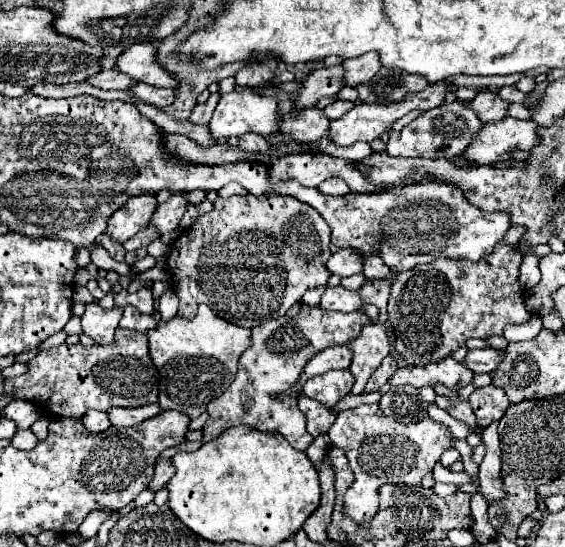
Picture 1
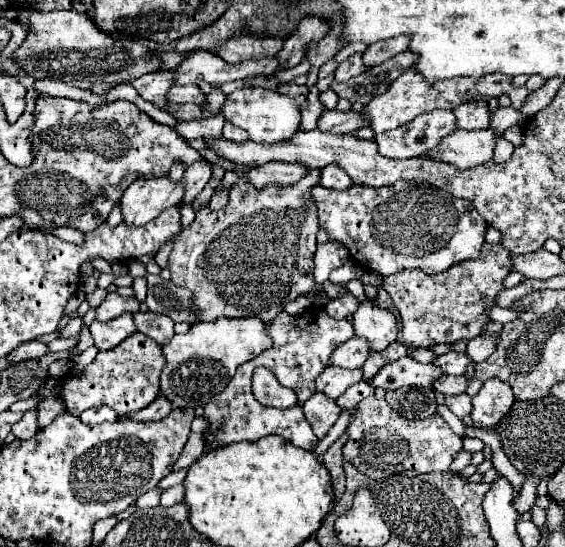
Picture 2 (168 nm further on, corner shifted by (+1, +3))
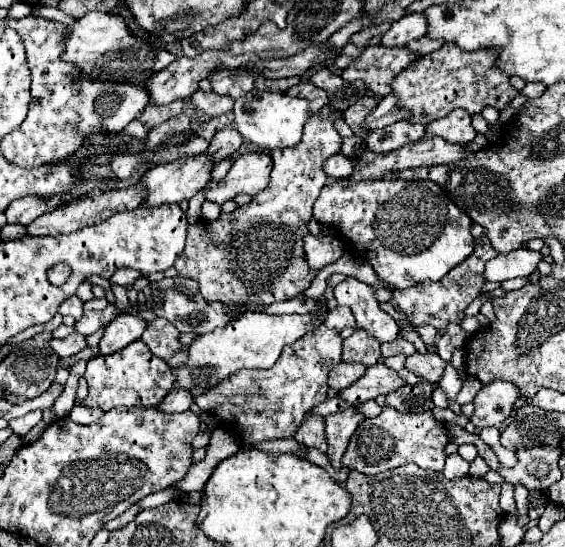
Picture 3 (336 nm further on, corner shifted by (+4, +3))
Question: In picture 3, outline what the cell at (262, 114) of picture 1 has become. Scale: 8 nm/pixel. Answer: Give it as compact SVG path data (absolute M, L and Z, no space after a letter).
M250 91L234 101L234 127L256 147L270 151L274 147L294 147L302 139L302 127L308 119L308 101L284 93Z

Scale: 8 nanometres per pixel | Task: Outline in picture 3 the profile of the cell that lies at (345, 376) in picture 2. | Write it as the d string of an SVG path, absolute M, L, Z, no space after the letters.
M340 363L330 371L328 387L338 393L338 391L350 387L356 379L360 379L364 375L364 371L366 371L366 367L362 363Z

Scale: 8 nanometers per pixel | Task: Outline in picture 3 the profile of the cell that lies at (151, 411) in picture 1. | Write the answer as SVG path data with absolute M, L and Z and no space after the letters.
M174 387L166 399L158 405L158 411L162 413L178 413L178 411L188 411L192 405L192 395L188 391L182 391L178 387Z

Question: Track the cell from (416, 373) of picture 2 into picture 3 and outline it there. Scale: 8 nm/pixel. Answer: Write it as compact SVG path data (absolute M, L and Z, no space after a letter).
M382 361L370 365L358 381L354 381L346 391L340 395L346 395L346 401L350 405L364 403L370 399L376 399L378 395L388 395L404 385L404 379L390 367L386 367Z

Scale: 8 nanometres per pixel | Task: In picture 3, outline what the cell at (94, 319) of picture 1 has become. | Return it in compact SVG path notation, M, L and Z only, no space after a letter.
M120 313L110 325L104 327L104 335L98 343L100 355L116 353L116 351L124 349L128 343L140 339L144 327L146 327L144 319L134 317L130 313Z

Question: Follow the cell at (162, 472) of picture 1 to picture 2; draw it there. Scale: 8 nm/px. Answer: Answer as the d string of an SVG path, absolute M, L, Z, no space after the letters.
M191 433L187 445L183 447L183 453L181 453L179 461L175 463L175 471L189 467L197 457L203 455L203 451L205 451L205 437L199 435L199 433Z

